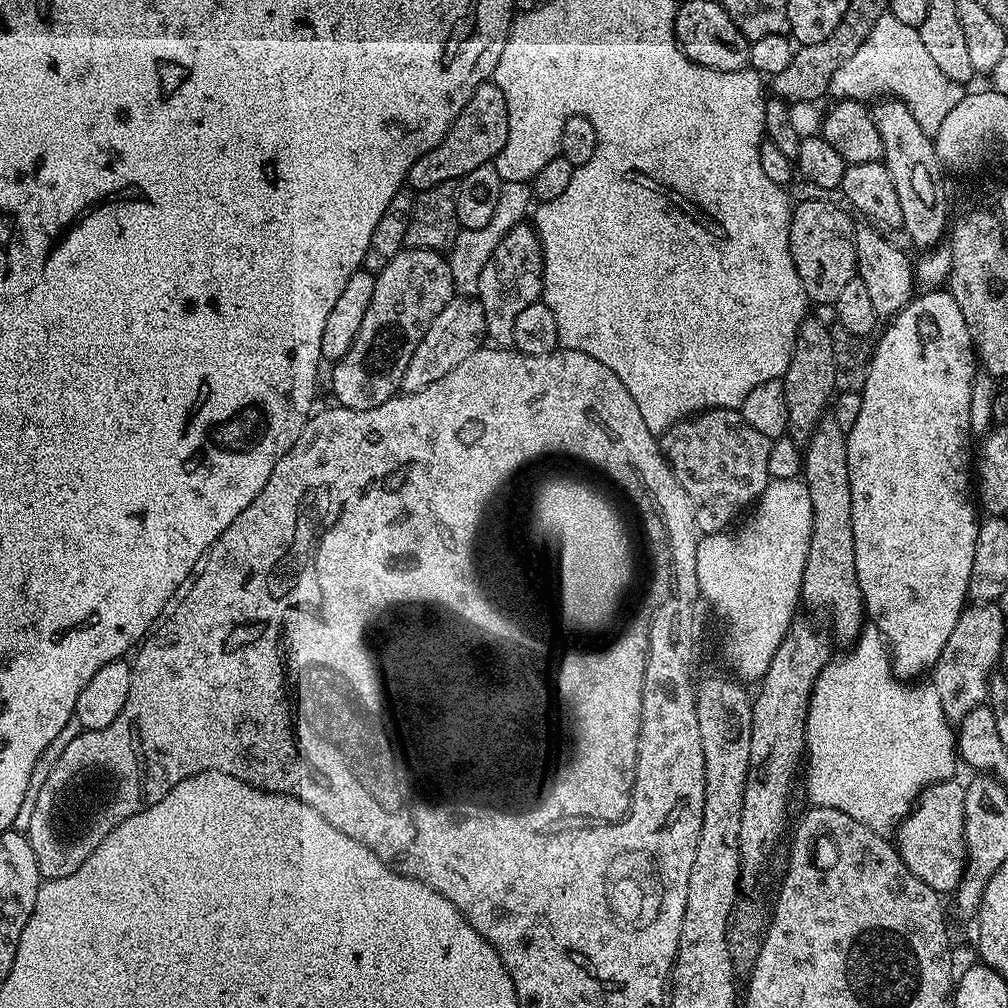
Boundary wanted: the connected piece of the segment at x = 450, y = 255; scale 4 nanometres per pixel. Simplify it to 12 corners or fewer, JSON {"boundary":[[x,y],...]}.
{"boundary":[[501,181],[486,226],[461,228],[446,256],[453,291],[475,297],[486,262],[521,223],[531,185]]}

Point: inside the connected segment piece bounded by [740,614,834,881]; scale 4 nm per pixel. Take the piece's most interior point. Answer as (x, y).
(779, 712)

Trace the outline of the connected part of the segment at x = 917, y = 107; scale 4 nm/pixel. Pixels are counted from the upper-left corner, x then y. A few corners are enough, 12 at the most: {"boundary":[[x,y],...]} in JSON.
{"boundary":[[891,14],[830,78],[836,100],[895,98],[935,137],[965,85]]}

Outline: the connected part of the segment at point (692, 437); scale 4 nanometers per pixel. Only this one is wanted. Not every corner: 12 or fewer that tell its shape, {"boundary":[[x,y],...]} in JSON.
{"boundary":[[734,408],[662,434],[662,455],[722,532],[770,479],[770,441]]}

